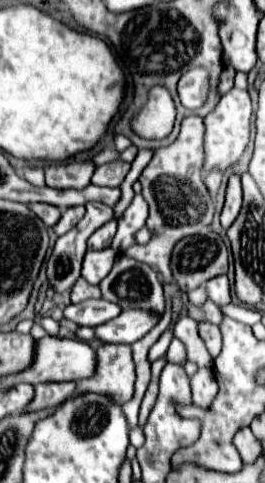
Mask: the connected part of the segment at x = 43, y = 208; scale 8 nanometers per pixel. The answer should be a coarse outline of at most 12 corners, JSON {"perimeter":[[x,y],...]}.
{"perimeter":[[46,203],[28,205],[46,227],[54,227],[60,219],[60,209]]}

